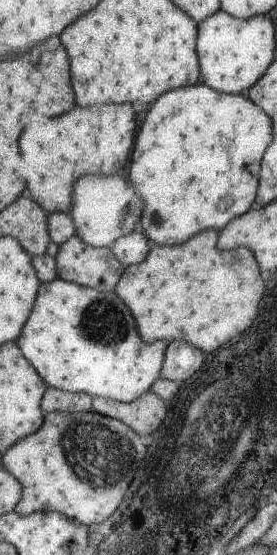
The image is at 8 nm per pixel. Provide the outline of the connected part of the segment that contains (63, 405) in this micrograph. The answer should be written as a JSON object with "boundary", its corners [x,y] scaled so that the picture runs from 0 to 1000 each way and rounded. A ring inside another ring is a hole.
{"boundary":[[[177,697],[155,714],[155,739],[166,744],[321,742],[343,717],[314,708],[274,708]]]}

